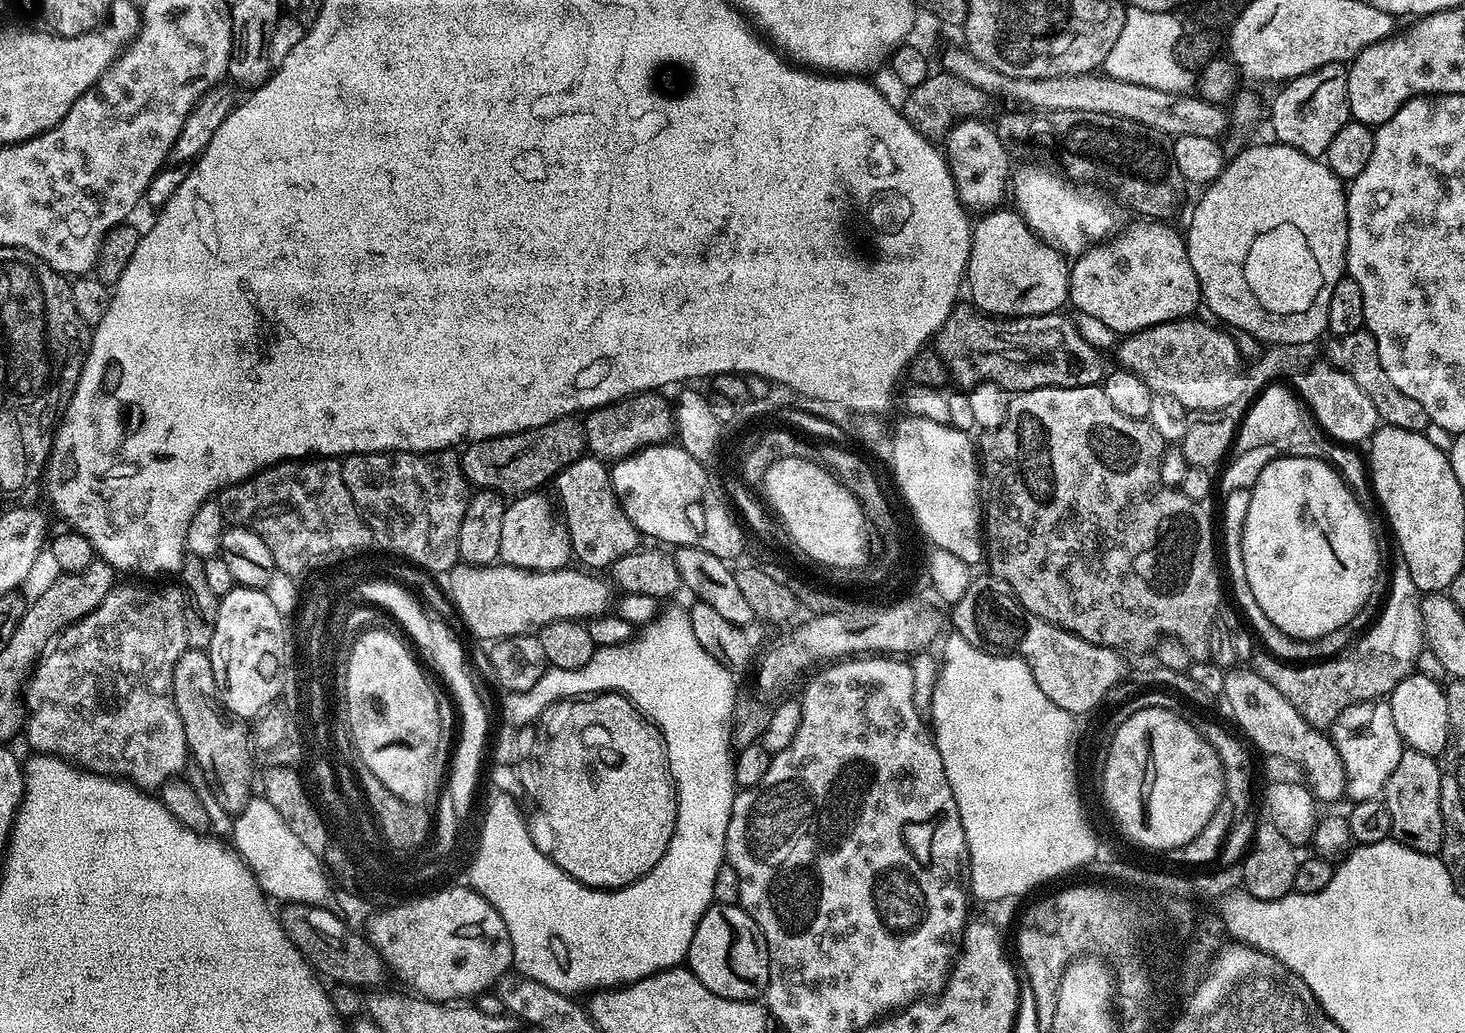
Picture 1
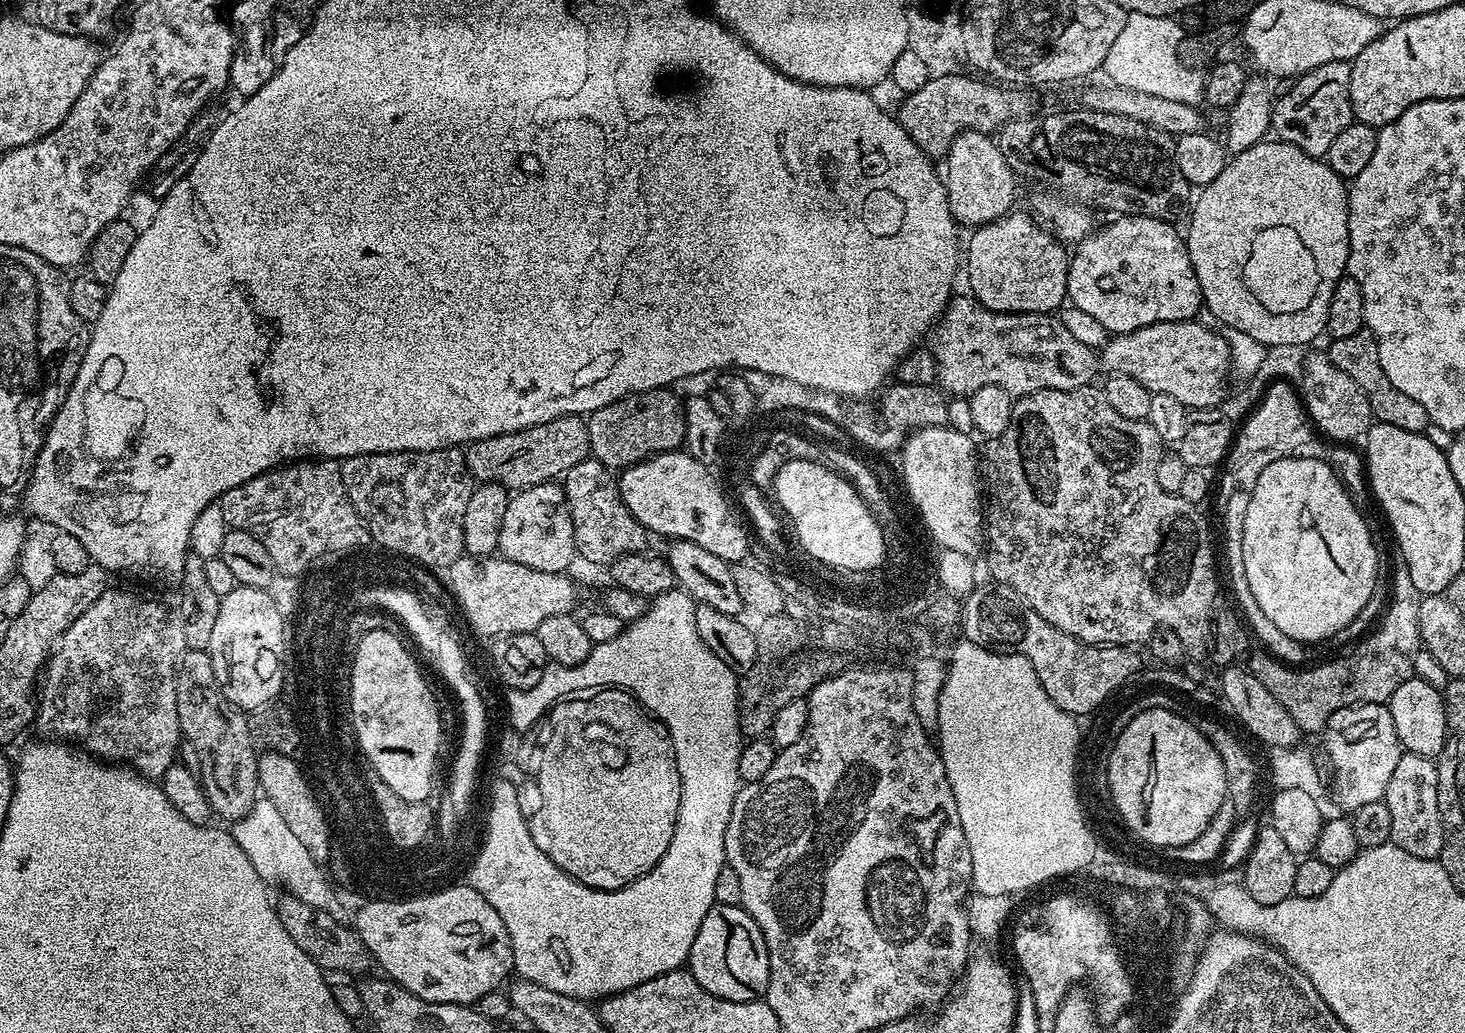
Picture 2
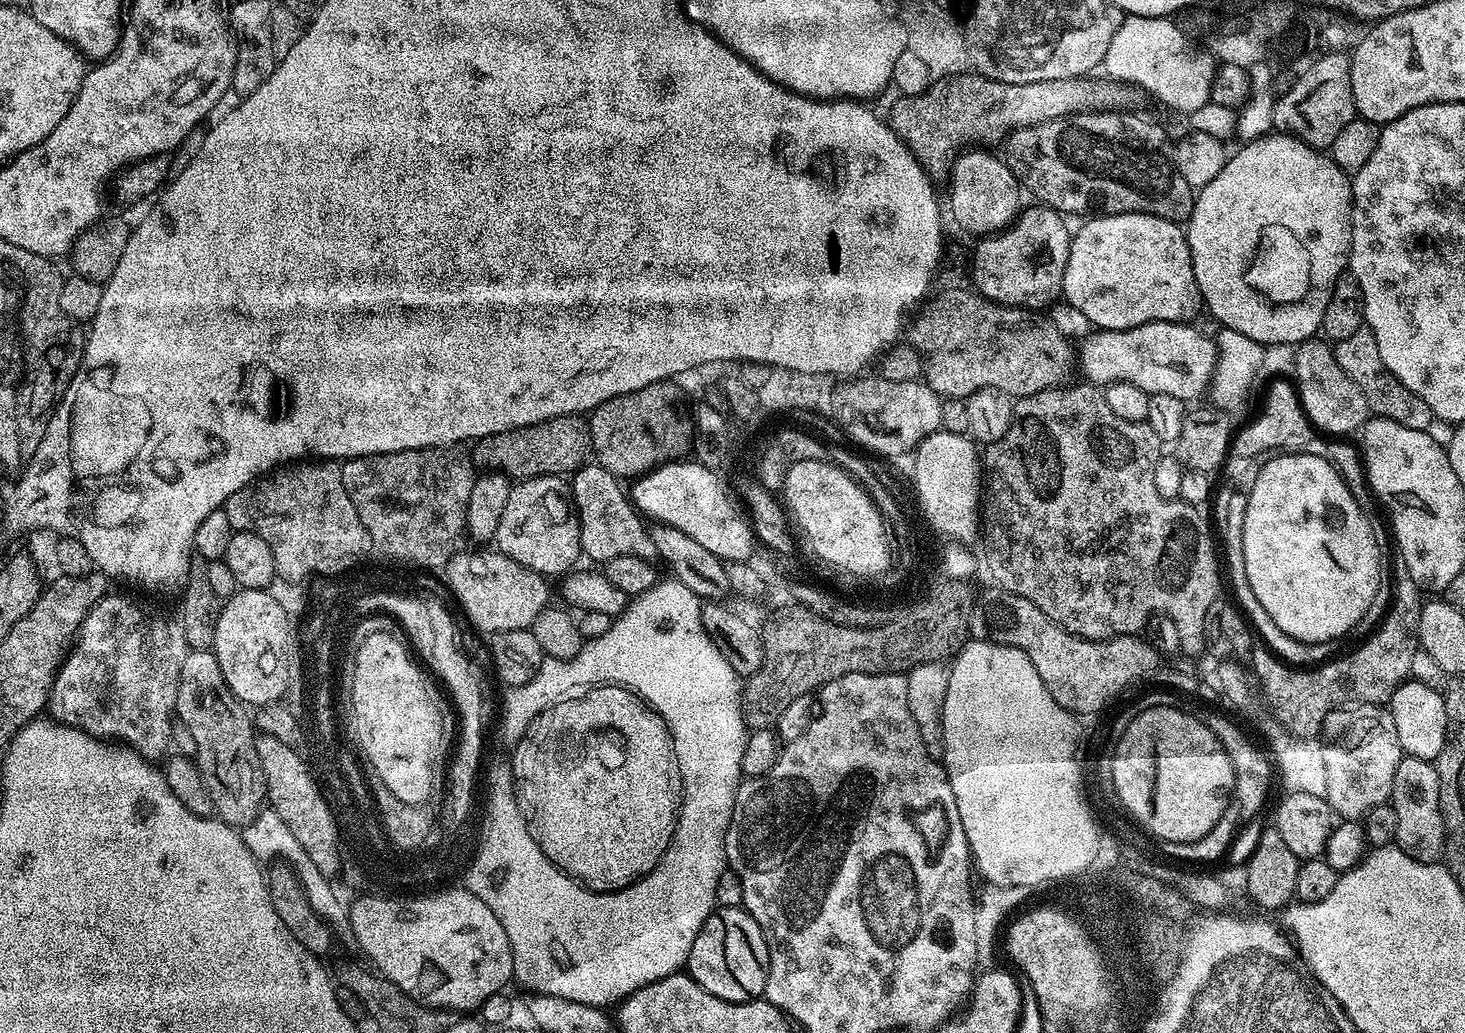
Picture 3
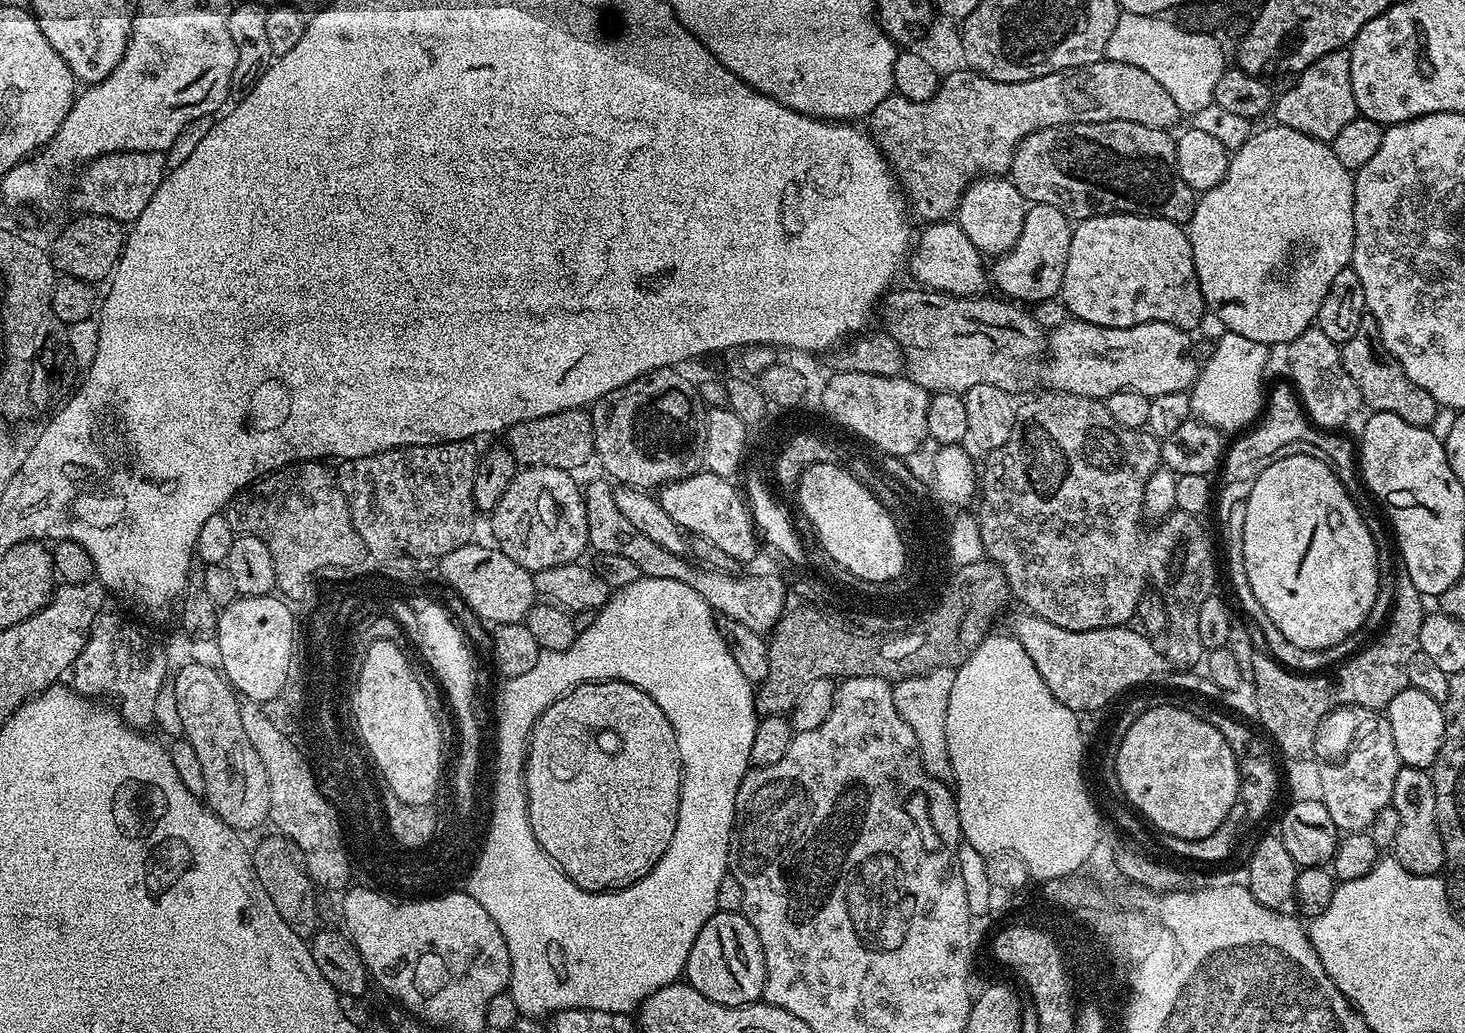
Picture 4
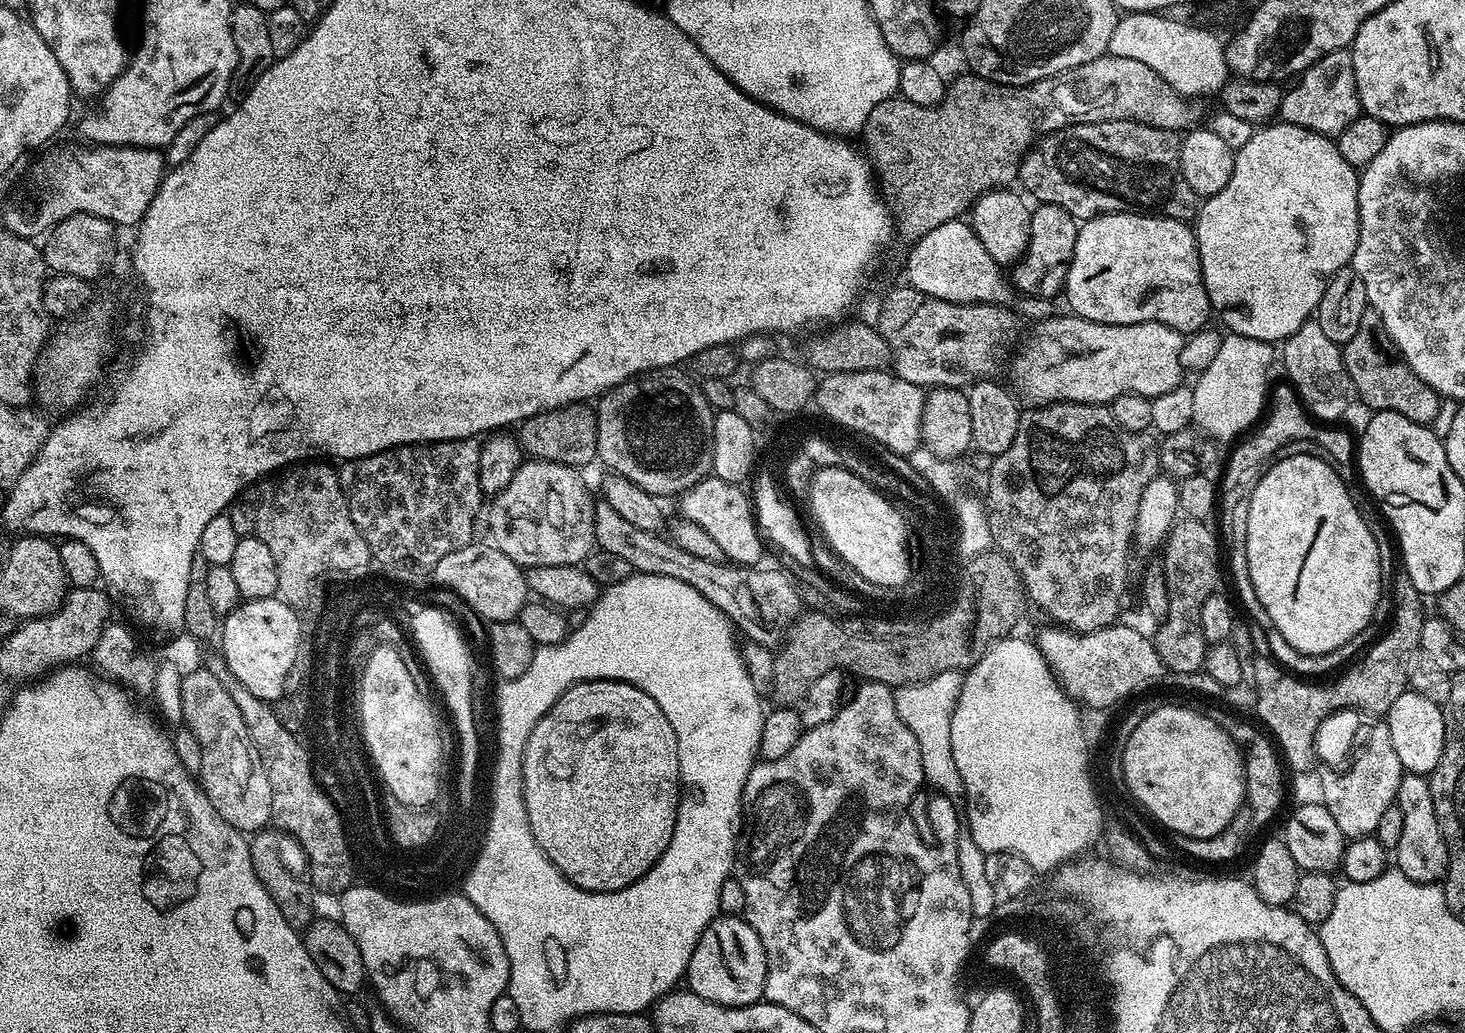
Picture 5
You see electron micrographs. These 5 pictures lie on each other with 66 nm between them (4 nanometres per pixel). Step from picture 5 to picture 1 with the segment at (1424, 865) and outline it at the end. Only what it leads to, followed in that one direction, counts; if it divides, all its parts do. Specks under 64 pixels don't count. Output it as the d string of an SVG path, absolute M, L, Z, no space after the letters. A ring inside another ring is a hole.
M1405 747L1394 774L1386 782L1382 793L1386 810L1392 823L1391 839L1431 856L1439 853L1444 841L1444 819L1440 813L1440 765L1437 757L1416 752Z

